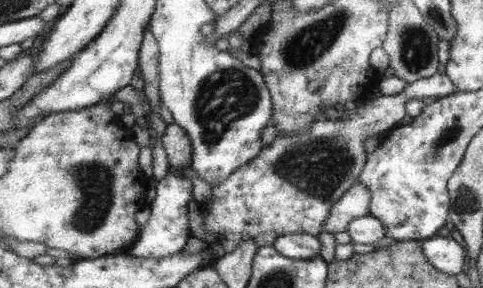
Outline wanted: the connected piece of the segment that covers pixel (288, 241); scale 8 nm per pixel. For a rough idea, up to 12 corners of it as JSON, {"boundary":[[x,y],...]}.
{"boundary":[[303,232],[277,236],[271,245],[286,258],[320,254],[317,237]]}

